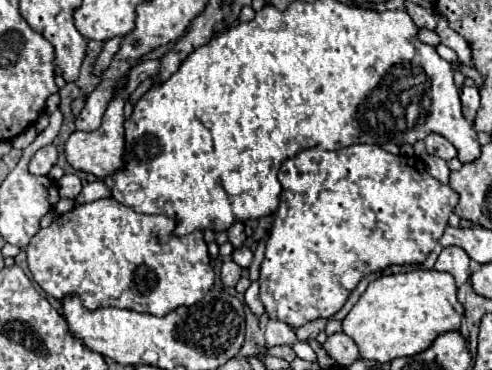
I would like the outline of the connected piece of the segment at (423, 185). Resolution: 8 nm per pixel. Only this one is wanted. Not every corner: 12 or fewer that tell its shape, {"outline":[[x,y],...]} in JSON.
{"outline":[[314,146],[280,166],[270,318],[334,316],[422,264],[460,196],[420,158]]}

